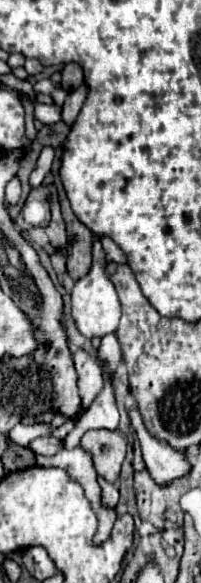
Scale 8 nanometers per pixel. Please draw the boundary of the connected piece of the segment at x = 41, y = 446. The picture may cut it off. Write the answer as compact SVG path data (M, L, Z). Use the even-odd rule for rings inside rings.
M38 437L28 445L28 449L36 455L56 455L62 449L62 441L56 437Z

